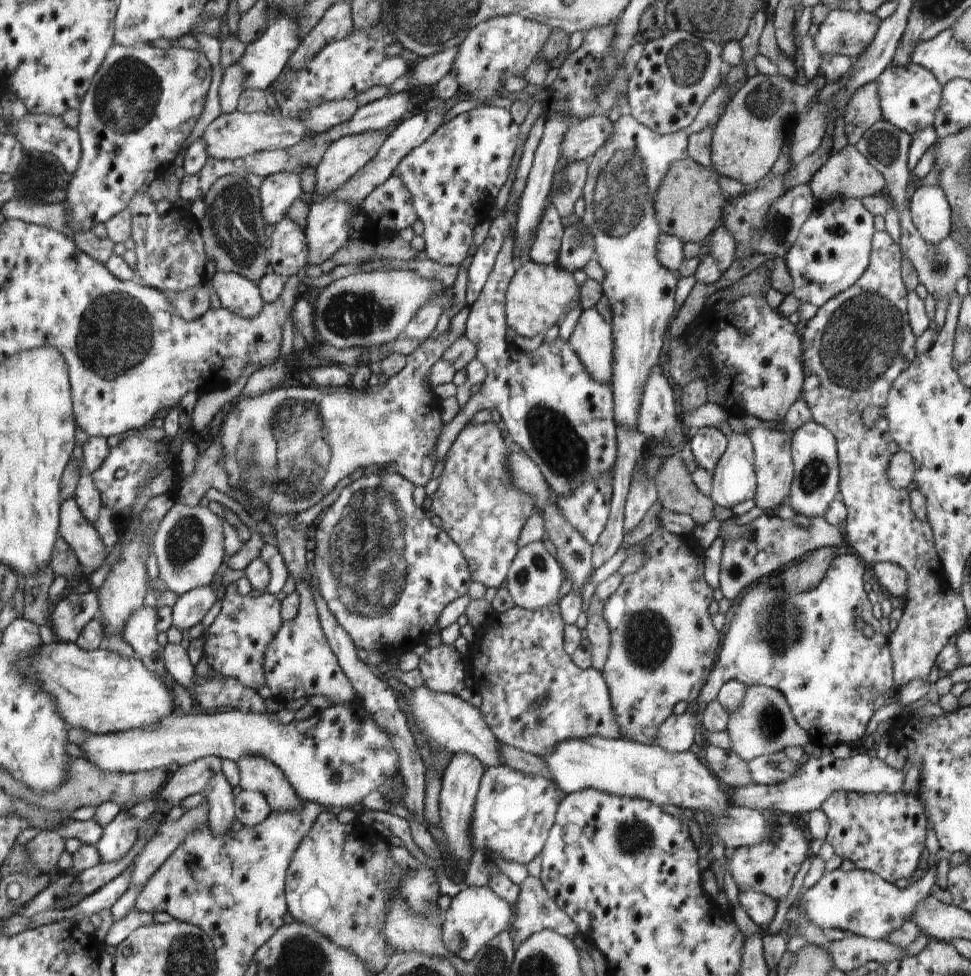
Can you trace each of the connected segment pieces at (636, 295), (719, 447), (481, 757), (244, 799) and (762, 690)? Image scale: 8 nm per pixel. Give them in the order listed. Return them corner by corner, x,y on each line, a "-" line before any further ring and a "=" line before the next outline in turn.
626,112
612,124
610,138
589,159
588,178
582,194
586,206
581,222
593,235
595,258
602,266
602,270
606,272
606,278
602,282
602,291
612,307
615,337
615,377
611,384
613,413
616,415
617,424
624,426
626,430
638,430
636,428
638,406
640,406
640,398
644,392
644,384
654,364
658,362
666,326
670,322
670,316
676,310
674,290
678,282
674,274
666,269
659,259
659,245
663,233
660,232
660,224
654,212
654,196
657,196
662,178
666,176
670,164
676,164
678,160
688,157
689,142
686,142
686,134
682,134
681,131
672,134
657,134
652,128
640,124
632,114
=
714,427
700,428
688,442
698,467
710,474
716,471
729,446
728,436
=
425,685
410,690
410,696
406,696
406,706
412,714
414,724
422,732
426,744
432,748
432,752
442,748
454,755
467,753
482,762
489,770
491,767
500,765
500,743
490,731
482,714
474,706
468,704
456,695
436,694
430,692
=
244,789
236,790
234,807
236,819
248,827
264,822
272,812
266,798
260,792
=
750,685
748,687
748,692
740,704
740,710
730,714
729,727
726,728
725,732
728,732
728,736
730,736
730,750
734,750
746,762
758,759
762,755
785,751
788,747
805,747
810,743
809,734
797,724
784,694
777,689
763,685

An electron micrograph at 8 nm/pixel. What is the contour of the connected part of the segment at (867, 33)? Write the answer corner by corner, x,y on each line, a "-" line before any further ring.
832,10
819,25
814,44
823,58
843,55
855,60
873,43
880,25
875,14

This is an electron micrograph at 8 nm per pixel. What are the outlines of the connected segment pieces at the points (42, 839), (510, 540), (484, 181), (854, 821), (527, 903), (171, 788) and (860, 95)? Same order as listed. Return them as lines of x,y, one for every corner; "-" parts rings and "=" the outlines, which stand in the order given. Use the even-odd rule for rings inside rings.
43,831
26,848
34,864
38,864
43,873
50,874
50,870
54,870
54,866
58,864
60,854
64,852
64,840
58,832
=
492,421
485,424
470,423
461,430
452,442
452,446
444,460
444,470
440,474
440,486
432,496
431,509
440,520
441,528
453,538
465,554
473,574
473,583
484,584
487,588
503,587
512,560
519,550
518,540
524,524
535,512
534,496
516,490
510,482
510,473
506,468
509,464
508,448
505,448
501,431
=
480,105
442,124
426,142
400,160
395,174
410,192
413,208
424,225
421,236
426,241
425,251
430,262
454,265
456,268
461,266
460,262
468,256
466,252
471,250
474,228
488,218
500,188
508,180
508,172
518,144
519,125
513,120
513,114
504,108
=
834,792
826,798
821,806
822,812
830,822
829,832
825,841
834,848
836,856
842,860
850,860
855,869
874,872
882,876
886,881
895,884
897,880
912,878
914,870
918,868
920,854
924,850
924,836
926,836
926,812
922,802
912,794
898,793
858,793
858,792
=
528,876
519,890
518,916
511,937
515,949
526,938
544,929
554,930
569,940
579,935
576,924
550,899
539,878
=
206,756
195,763
180,766
173,779
166,784
166,788
162,788
159,800
176,807
195,791
203,793
206,784
210,784
210,780
222,770
221,761
222,758
218,756
=
868,82
860,86
846,105
844,112
844,132
848,143
856,145
862,139
864,132
882,119
878,82

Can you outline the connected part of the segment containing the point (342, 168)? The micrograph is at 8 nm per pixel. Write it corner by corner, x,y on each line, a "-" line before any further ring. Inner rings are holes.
384,130
344,136
332,142
316,168
316,195
327,195
348,182
376,157
387,140

